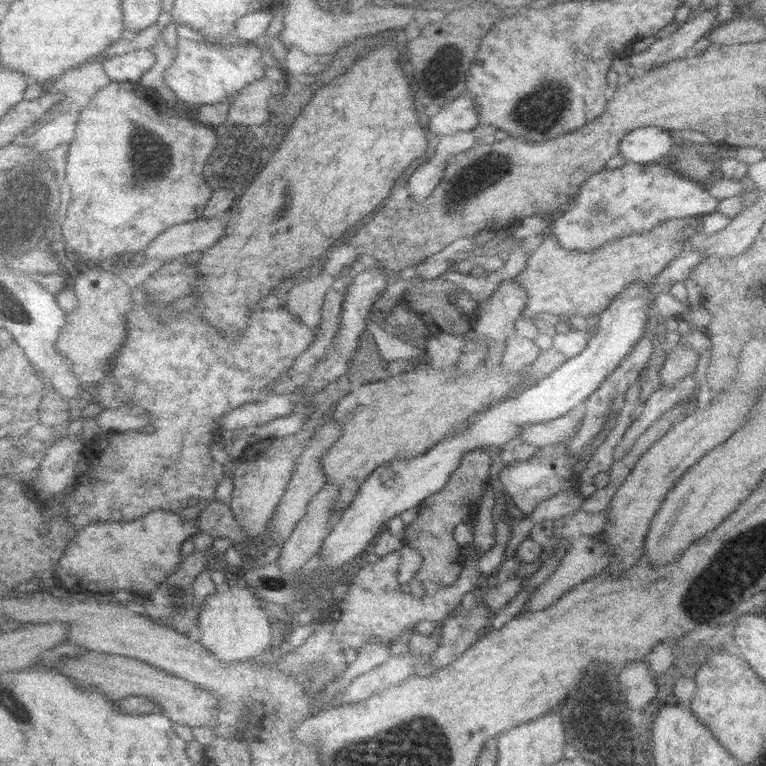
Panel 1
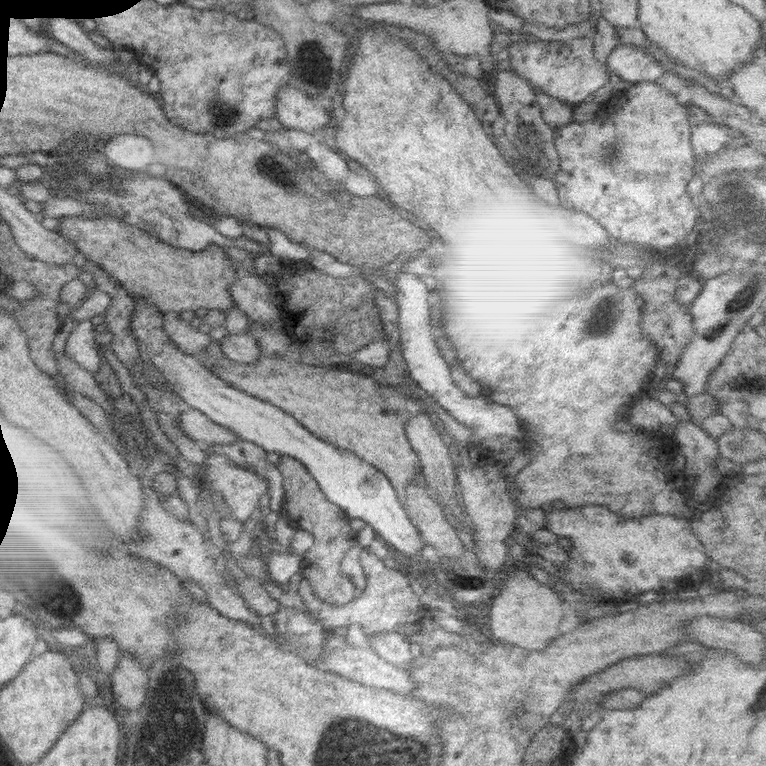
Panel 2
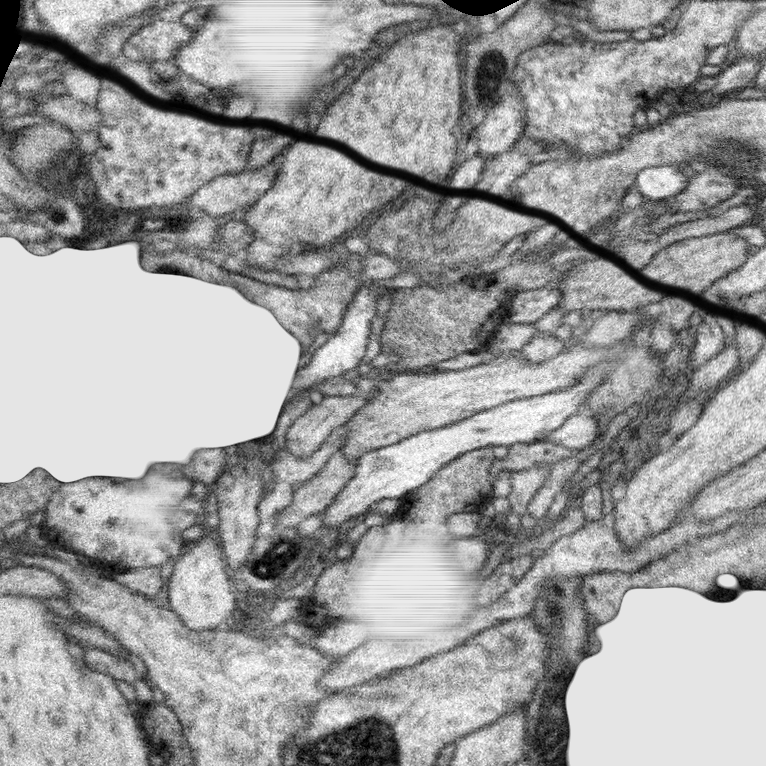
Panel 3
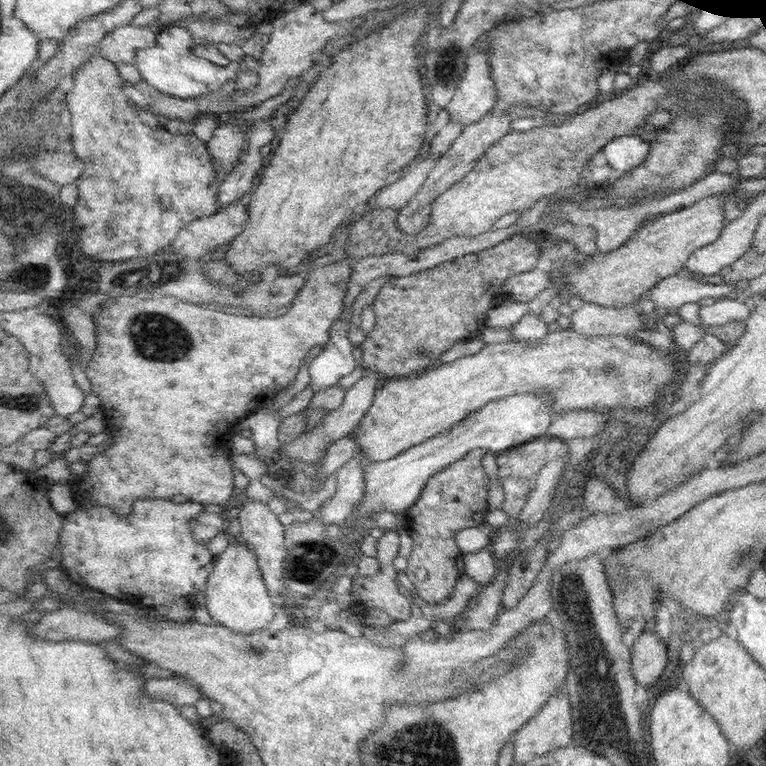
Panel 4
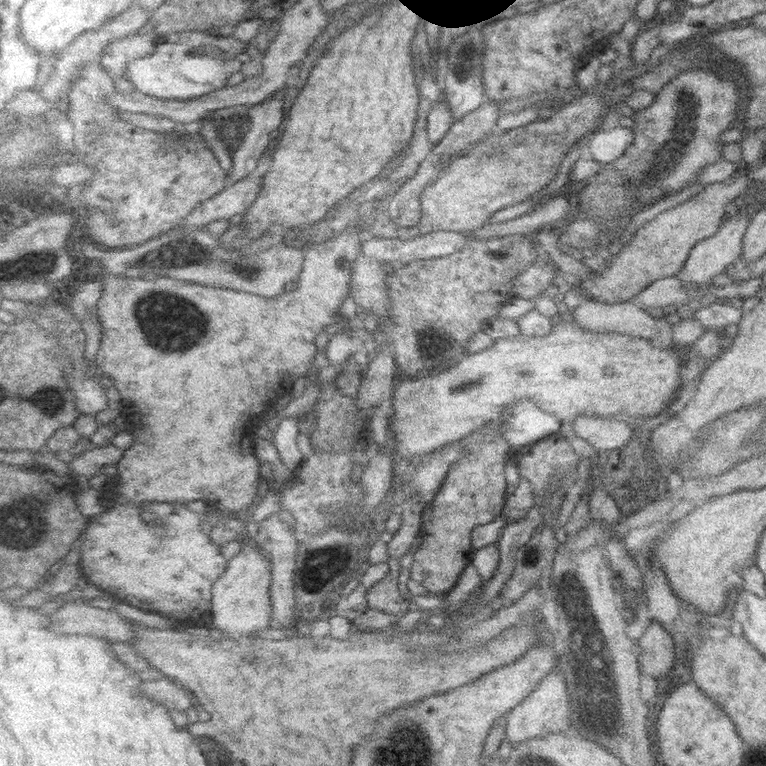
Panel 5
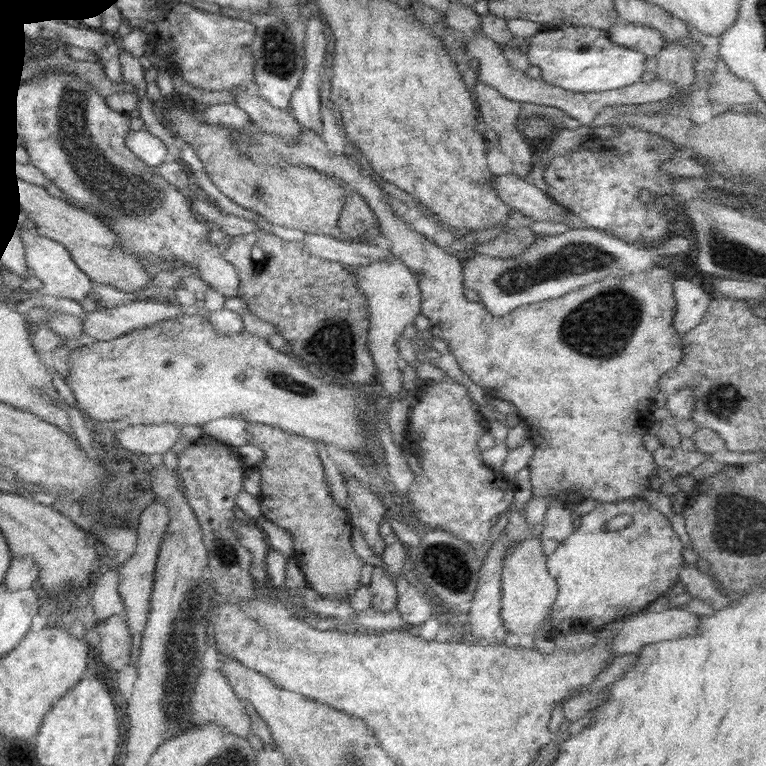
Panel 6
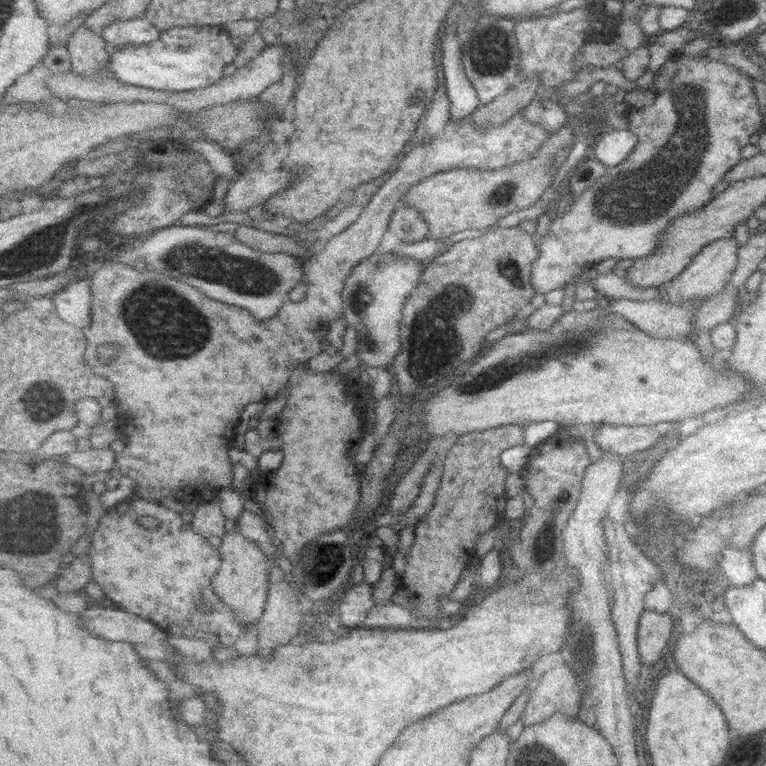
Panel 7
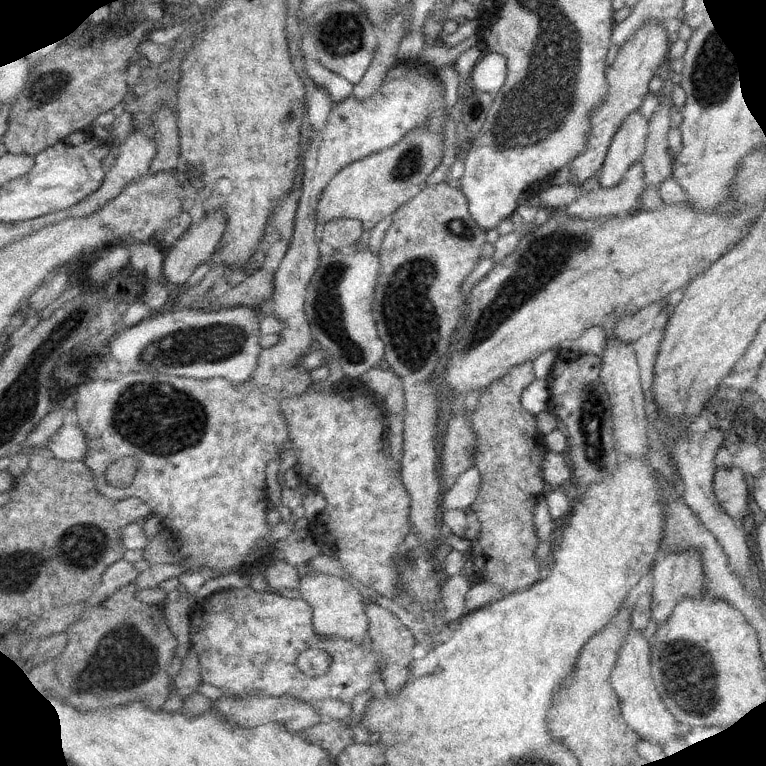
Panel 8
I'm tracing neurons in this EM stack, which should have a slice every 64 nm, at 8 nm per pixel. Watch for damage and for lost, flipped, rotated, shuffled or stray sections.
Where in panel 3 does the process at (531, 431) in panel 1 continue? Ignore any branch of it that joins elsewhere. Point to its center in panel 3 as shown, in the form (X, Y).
(581, 432)

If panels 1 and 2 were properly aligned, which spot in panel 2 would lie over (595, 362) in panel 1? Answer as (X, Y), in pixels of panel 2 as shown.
(170, 360)

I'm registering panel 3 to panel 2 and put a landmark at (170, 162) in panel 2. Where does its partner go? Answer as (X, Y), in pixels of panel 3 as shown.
(622, 191)

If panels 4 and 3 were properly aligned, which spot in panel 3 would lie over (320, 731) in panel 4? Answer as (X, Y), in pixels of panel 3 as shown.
(253, 737)

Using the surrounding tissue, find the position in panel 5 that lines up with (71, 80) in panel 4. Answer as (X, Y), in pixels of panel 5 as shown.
(70, 101)

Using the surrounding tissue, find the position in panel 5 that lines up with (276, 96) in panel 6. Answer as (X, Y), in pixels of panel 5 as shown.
(470, 97)

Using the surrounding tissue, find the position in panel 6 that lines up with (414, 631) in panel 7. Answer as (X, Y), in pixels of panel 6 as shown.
(351, 631)

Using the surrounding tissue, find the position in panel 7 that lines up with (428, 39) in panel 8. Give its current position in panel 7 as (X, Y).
(569, 90)

